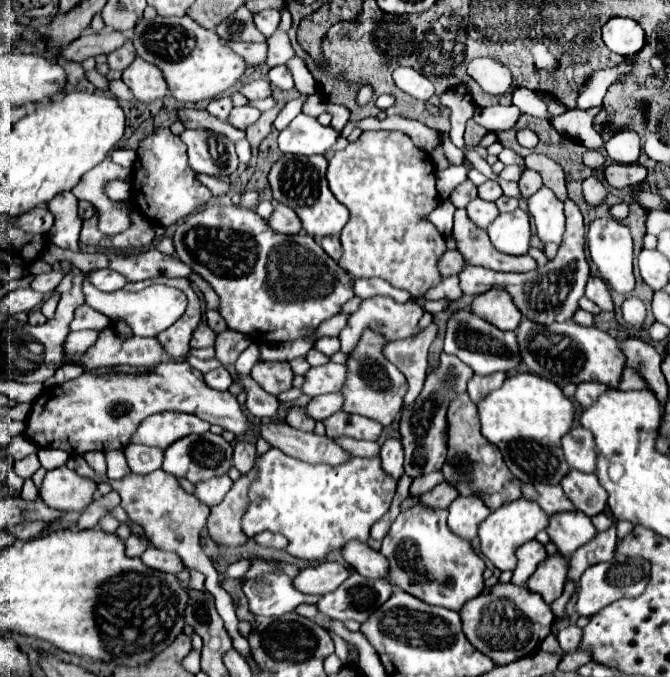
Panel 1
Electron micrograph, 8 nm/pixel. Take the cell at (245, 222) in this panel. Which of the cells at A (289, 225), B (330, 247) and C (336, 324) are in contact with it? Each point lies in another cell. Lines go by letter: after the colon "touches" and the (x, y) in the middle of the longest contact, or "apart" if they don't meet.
A: touches (281, 233)
B: touches (325, 251)
C: touches (323, 321)

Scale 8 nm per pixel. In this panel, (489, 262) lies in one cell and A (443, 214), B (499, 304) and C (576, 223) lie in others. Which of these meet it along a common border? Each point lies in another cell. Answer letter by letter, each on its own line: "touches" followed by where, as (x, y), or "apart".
A: touches (453, 222)
B: apart
C: touches (500, 271)

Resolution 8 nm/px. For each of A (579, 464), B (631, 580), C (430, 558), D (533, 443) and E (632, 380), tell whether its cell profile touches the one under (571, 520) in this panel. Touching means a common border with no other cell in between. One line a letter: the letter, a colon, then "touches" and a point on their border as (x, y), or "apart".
A: apart
B: apart
C: apart
D: apart
E: apart

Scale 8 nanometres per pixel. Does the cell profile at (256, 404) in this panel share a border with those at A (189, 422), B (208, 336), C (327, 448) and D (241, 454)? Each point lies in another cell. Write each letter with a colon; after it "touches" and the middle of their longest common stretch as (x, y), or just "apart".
A: apart
B: apart
C: touches (278, 423)
D: apart

